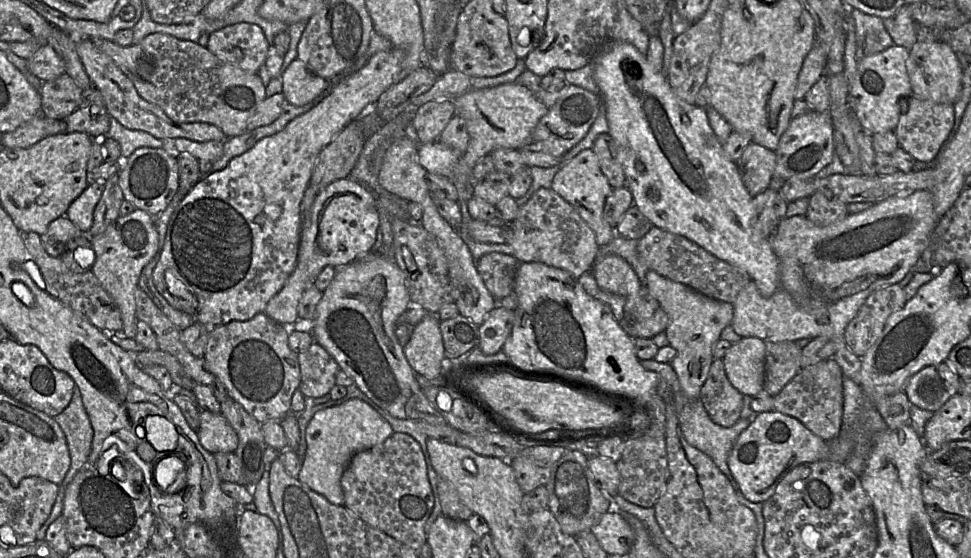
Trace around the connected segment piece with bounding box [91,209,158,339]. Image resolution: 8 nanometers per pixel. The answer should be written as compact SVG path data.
M135 209L132 213L117 218L102 233L91 237L91 244L95 252L95 262L91 271L120 310L123 322L121 335L134 339L138 321L135 314L135 293L139 288L140 274L158 249L158 232L154 217Z

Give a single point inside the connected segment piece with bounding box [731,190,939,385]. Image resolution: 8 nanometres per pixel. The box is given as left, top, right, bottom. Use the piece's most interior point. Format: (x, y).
(827, 272)

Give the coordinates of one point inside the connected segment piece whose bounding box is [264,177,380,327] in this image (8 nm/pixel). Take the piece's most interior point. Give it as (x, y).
(342, 226)

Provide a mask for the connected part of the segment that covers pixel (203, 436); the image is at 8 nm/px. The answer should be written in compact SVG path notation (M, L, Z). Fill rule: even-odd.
M201 410L197 436L201 445L211 454L234 453L238 447L237 433L222 413Z

